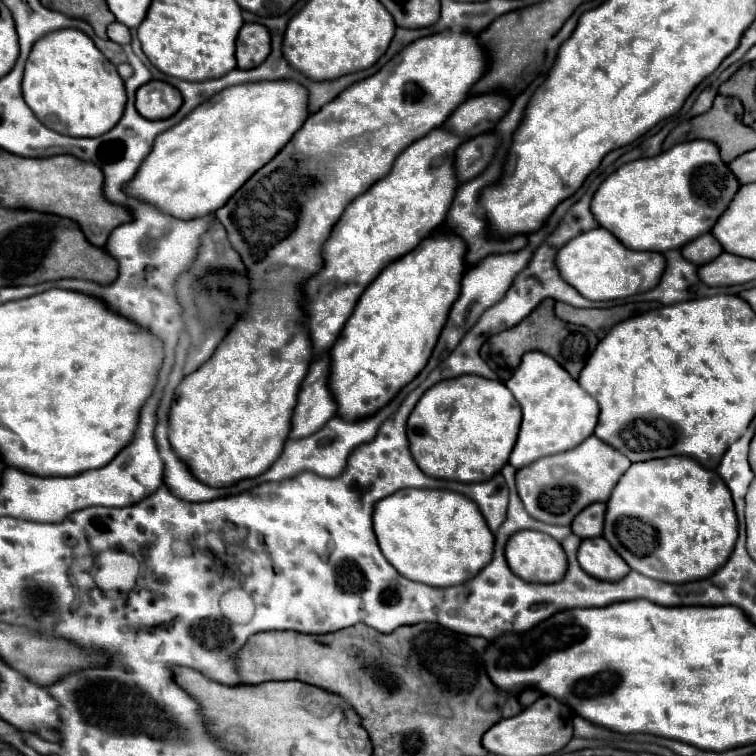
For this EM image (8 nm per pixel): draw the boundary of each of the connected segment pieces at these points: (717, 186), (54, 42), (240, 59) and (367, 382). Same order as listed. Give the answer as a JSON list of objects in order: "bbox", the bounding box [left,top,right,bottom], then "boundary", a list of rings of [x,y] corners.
[{"bbox":[591,140,741,252],"boundary":[[[691,140],[675,144],[671,150],[661,152],[653,158],[639,158],[623,164],[615,170],[595,192],[591,210],[597,216],[599,226],[607,228],[615,238],[619,238],[631,250],[655,250],[667,252],[673,248],[683,248],[689,240],[711,232],[715,222],[727,210],[737,190],[741,188],[737,176],[729,172],[727,164],[717,152],[717,144],[709,140]]]},{"bbox":[23,28,125,138],"boundary":[[[75,28],[57,30],[53,34],[43,36],[35,42],[27,64],[25,64],[25,78],[23,78],[23,98],[27,106],[35,112],[35,116],[51,130],[65,134],[65,136],[77,136],[77,138],[95,138],[105,132],[109,132],[123,116],[125,110],[125,86],[121,76],[117,74],[117,68],[97,50],[93,40]]]},{"bbox":[237,24,271,68],"boundary":[[[243,24],[237,36],[237,66],[255,68],[271,52],[269,30],[263,24]]]},{"bbox":[329,232,465,420],"boundary":[[[431,232],[413,252],[391,262],[361,294],[357,308],[345,322],[337,342],[331,348],[329,362],[329,388],[337,404],[337,416],[345,420],[363,420],[377,414],[405,388],[427,364],[437,336],[447,320],[451,304],[459,296],[459,282],[465,272],[465,242],[457,234]]]}]

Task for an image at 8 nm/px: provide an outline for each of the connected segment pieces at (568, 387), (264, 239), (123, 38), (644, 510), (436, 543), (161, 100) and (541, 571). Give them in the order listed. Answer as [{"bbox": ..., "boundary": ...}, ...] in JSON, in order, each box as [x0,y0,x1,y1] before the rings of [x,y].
[{"bbox":[505,352,599,470],"boundary":[[[527,352],[517,372],[505,384],[523,408],[519,438],[509,456],[513,468],[519,470],[543,456],[575,448],[581,440],[593,434],[599,418],[597,400],[593,400],[551,356],[543,352]]]},{"bbox":[169,32,487,488],"boundary":[[[441,32],[405,46],[377,74],[349,86],[333,102],[325,104],[325,108],[311,114],[285,148],[215,212],[229,234],[229,242],[243,258],[253,280],[253,294],[249,298],[249,312],[231,328],[215,354],[175,388],[175,400],[169,408],[169,444],[181,452],[181,460],[189,464],[197,480],[211,488],[225,488],[263,474],[277,460],[291,428],[289,422],[299,384],[311,364],[307,322],[297,304],[301,300],[299,284],[321,268],[321,244],[327,240],[345,206],[383,178],[399,152],[439,128],[467,100],[469,88],[483,76],[485,66],[487,58],[479,40],[463,32]]]},{"bbox":[107,22,131,44],"boundary":[[[113,22],[113,24],[109,24],[109,28],[107,28],[107,36],[113,40],[113,42],[117,42],[117,44],[131,44],[131,34],[129,34],[129,28],[125,26],[125,24],[121,24],[121,22]]]},{"bbox":[603,456,737,584],"boundary":[[[689,456],[631,464],[611,492],[603,538],[639,574],[683,584],[711,576],[733,552],[737,516],[727,484]]]},{"bbox":[373,490,493,586],"boundary":[[[399,490],[375,504],[373,528],[389,564],[405,578],[429,586],[463,584],[493,556],[493,534],[477,504],[451,490]]]},{"bbox":[137,80,183,120],"boundary":[[[151,80],[137,90],[137,112],[149,120],[173,116],[183,104],[177,88],[167,82]]]},{"bbox":[505,530,567,584],"boundary":[[[537,530],[513,534],[505,546],[505,558],[509,568],[525,582],[551,584],[563,580],[567,572],[567,556],[561,544]]]}]

